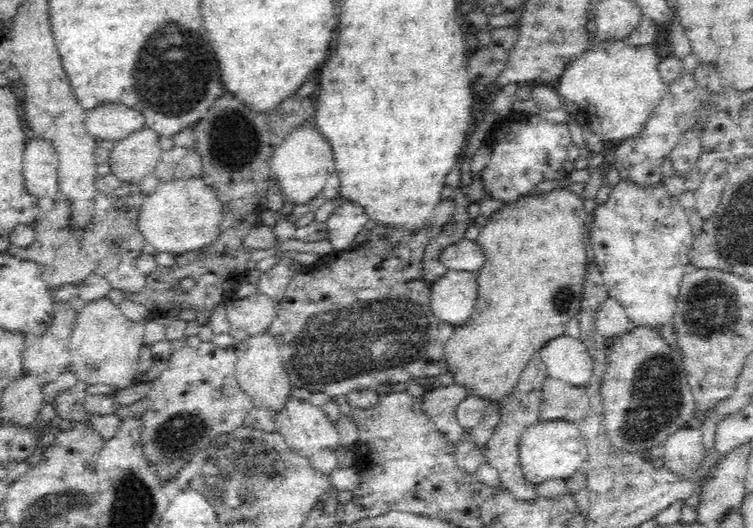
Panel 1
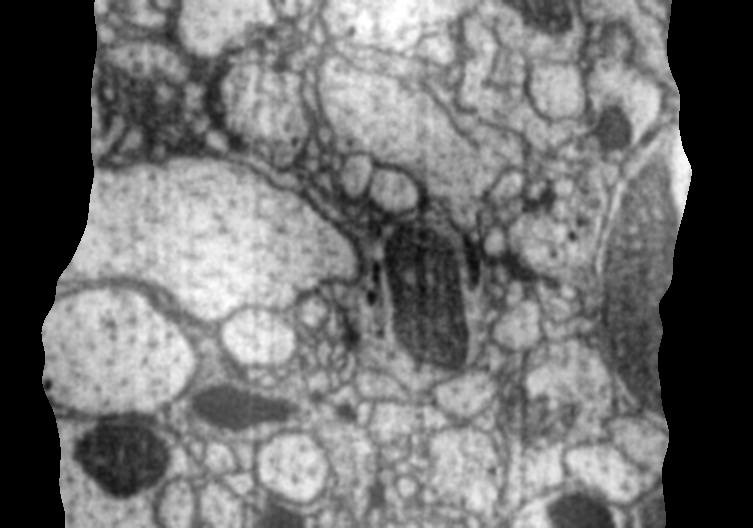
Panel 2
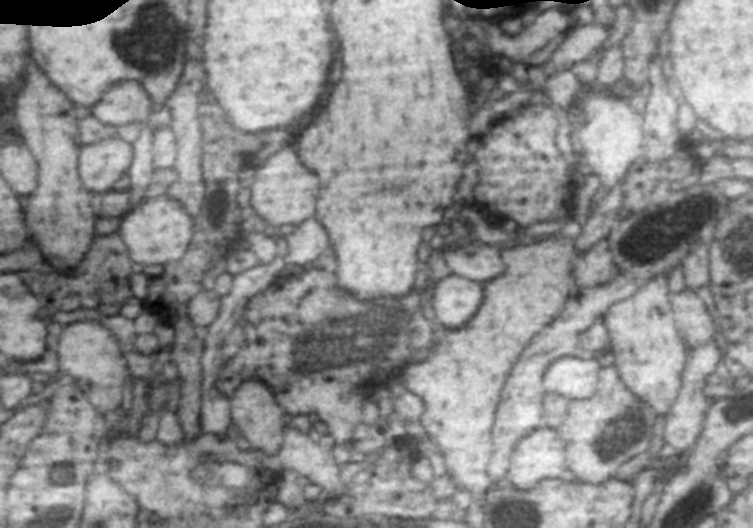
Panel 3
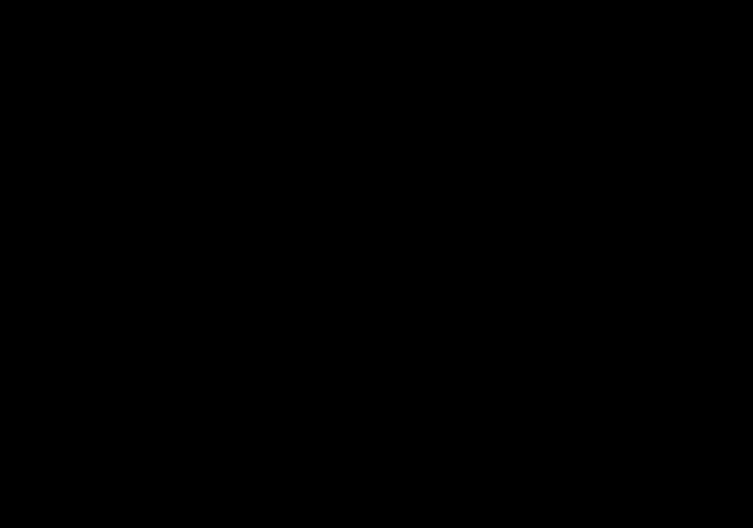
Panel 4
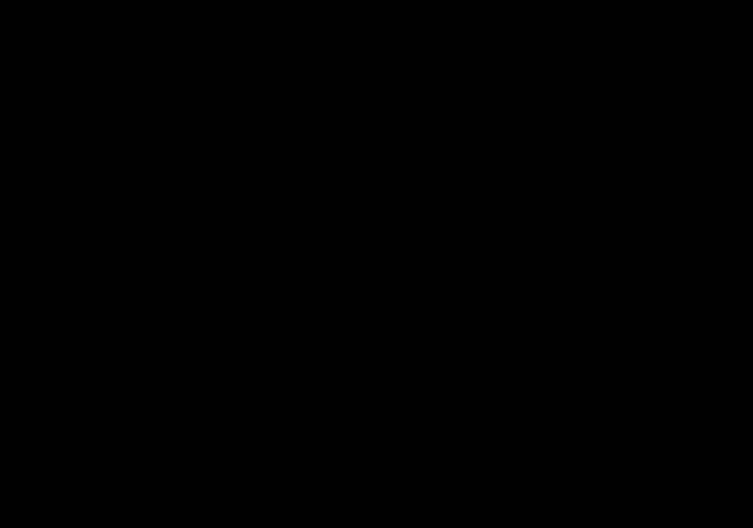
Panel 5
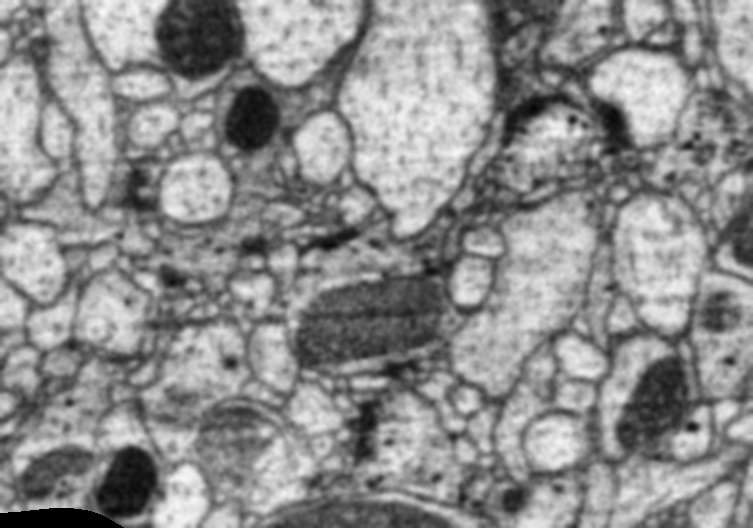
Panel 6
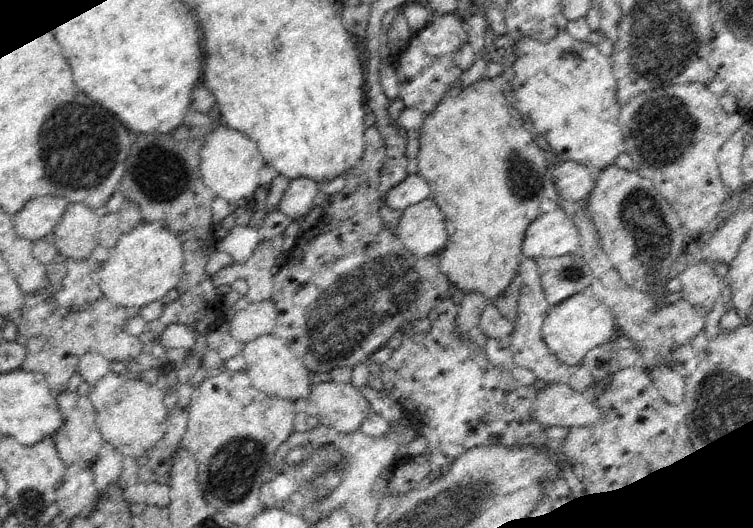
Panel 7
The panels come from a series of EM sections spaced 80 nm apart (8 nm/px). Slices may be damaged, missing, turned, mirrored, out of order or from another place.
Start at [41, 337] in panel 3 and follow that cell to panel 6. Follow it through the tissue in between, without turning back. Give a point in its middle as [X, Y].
[30, 259]

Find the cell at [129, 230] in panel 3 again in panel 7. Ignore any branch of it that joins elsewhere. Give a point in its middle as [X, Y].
[147, 262]

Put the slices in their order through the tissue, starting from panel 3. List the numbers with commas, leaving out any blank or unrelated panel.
3, 2, 6, 1, 7

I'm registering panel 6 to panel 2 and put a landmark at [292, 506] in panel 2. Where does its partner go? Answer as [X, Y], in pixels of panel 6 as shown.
[153, 196]

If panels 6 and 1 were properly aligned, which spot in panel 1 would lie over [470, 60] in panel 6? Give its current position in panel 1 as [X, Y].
[444, 75]

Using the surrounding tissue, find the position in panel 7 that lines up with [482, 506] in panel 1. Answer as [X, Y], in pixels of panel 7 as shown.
[538, 405]

